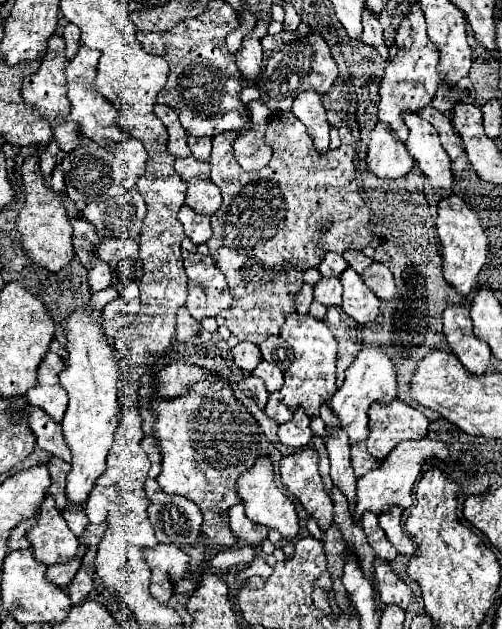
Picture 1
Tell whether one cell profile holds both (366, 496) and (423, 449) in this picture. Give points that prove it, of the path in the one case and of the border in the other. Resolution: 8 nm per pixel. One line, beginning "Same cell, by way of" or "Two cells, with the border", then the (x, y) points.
Same cell, by way of (388, 475)

